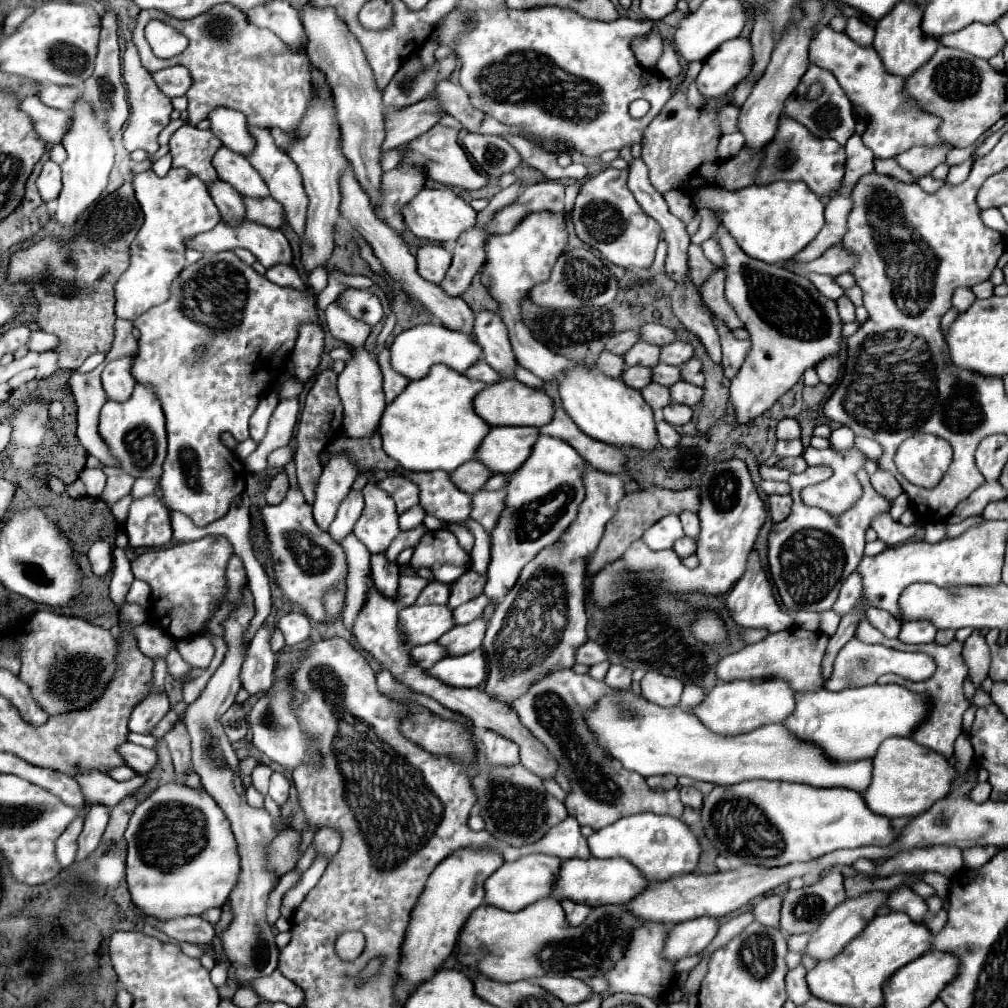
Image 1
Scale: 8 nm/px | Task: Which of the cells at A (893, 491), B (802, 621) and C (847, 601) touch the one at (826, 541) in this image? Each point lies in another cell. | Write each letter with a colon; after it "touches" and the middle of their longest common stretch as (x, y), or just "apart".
A: touches (876, 490)
B: touches (807, 610)
C: touches (841, 586)

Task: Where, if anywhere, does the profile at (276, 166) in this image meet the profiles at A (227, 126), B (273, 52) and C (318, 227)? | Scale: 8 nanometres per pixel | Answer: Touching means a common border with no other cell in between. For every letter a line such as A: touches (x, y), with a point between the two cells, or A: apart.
A: touches (254, 138)
B: touches (258, 126)
C: touches (304, 190)

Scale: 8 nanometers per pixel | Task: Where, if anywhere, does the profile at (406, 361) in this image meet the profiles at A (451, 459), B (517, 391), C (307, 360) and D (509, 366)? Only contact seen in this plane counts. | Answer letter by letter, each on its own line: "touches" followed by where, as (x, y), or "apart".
A: touches (437, 364)
B: apart
C: apart
D: touches (479, 345)

